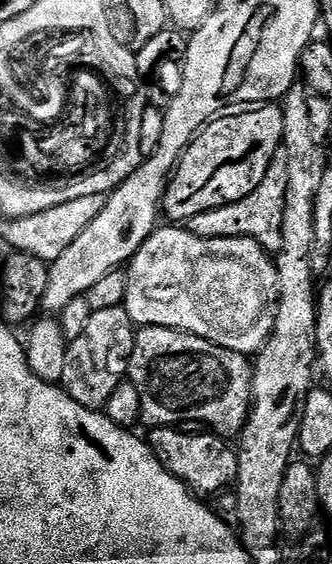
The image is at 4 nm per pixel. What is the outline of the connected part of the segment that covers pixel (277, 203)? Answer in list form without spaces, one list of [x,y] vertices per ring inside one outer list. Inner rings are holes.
[[[278,154],[271,162],[263,182],[234,204],[228,204],[215,210],[207,210],[203,214],[195,214],[195,218],[187,221],[189,231],[197,236],[215,238],[216,236],[246,236],[265,247],[266,252],[276,254],[281,251],[281,231],[283,230],[283,208],[287,198],[287,178],[289,162],[284,155]]]

